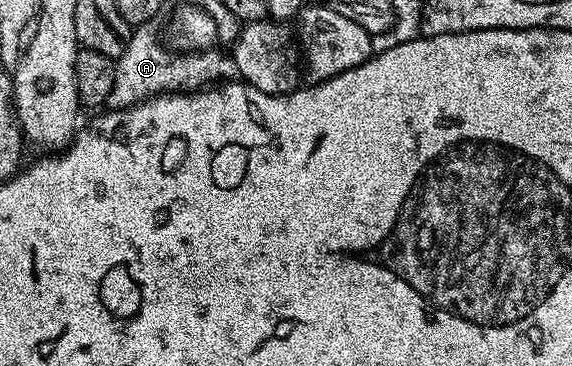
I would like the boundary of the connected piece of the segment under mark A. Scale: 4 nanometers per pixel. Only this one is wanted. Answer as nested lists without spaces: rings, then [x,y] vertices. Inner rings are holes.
[[[147,24],[133,29],[128,48],[115,61],[116,80],[106,101],[107,109],[124,110],[156,94],[183,90],[193,92],[213,84],[235,81],[239,77],[233,55],[217,50],[188,50],[186,54],[174,54],[160,42],[155,28],[155,25]]]

